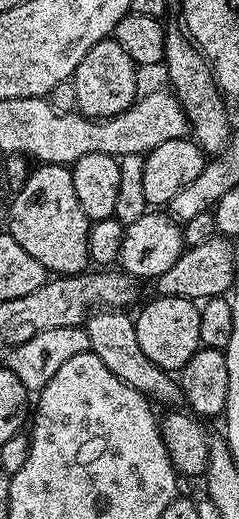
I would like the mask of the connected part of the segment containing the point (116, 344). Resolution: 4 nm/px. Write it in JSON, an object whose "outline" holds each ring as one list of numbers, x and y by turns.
{"outline":[[97,309,85,320,85,332,89,338,89,350,119,377,127,385,131,385,137,392,145,396,154,404,173,403,169,405,181,405,185,402,185,395,181,392,180,382,170,372,164,371,147,353,139,346,137,340,137,324,132,314,121,309]]}

